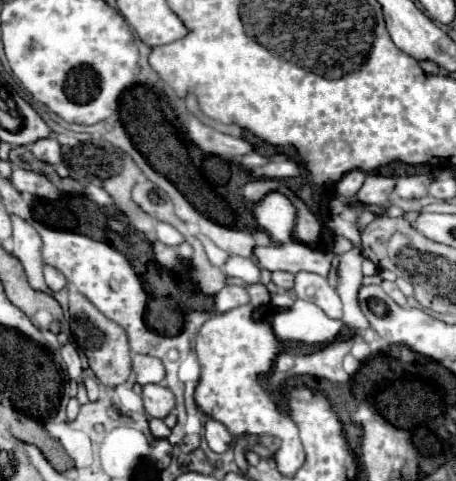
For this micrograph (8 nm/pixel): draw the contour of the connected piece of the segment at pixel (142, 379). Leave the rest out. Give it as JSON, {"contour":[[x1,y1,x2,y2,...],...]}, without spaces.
{"contour":[[133,355,133,371,135,371,135,381,139,385,161,383,165,377,163,363,151,355]]}

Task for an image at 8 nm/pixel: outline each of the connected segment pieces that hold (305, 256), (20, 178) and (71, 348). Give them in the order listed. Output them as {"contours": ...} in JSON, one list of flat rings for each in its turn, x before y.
{"contours":[[[285,241,273,243,269,247,257,247,257,265,261,269,269,271,287,271,287,273,299,273,299,271,311,271,317,275,327,277,333,261,331,251,317,251,297,241]],[[13,169,11,183,21,193,31,193,31,195,45,197,45,199,57,199,59,197,59,189,45,175,39,175,35,171]],[[67,343,59,347,59,353,67,365,67,373,73,381,81,381,81,359,79,359,79,352,75,344]]]}

